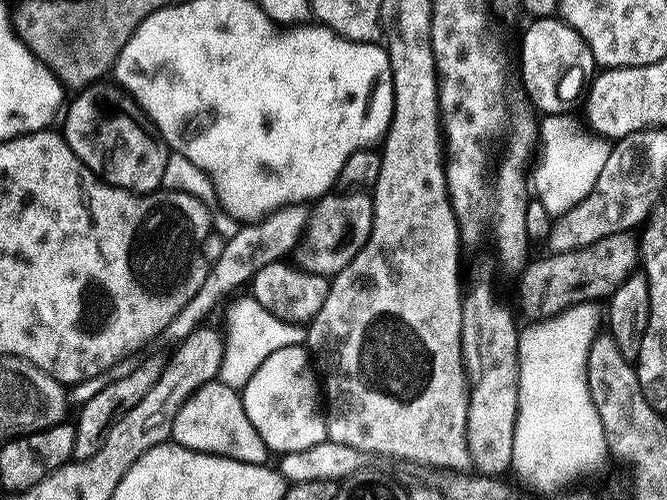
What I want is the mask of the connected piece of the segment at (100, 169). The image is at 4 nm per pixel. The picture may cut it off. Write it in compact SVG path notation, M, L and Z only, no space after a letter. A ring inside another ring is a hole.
M97 82L73 95L76 97L73 98L72 105L70 105L71 100L67 105L68 113L66 113L67 108L63 113L63 116L65 115L64 128L62 127L64 140L90 171L112 187L141 194L157 191L162 185L162 174L166 174L166 162L170 149L159 135L154 134L147 123L140 124L142 116L136 101L129 98L123 88L109 84Z

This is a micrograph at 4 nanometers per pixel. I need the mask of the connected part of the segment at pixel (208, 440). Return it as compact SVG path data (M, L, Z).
M214 379L204 384L180 407L172 423L171 439L183 448L195 452L209 452L211 456L229 456L231 460L247 464L268 464L270 449L254 430L254 422L244 409L244 401L237 389Z

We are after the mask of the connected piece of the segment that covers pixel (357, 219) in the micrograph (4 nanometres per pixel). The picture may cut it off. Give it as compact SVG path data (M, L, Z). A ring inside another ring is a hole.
M333 190L315 201L310 225L298 245L294 260L299 267L319 276L334 277L366 246L374 222L372 197L364 190Z

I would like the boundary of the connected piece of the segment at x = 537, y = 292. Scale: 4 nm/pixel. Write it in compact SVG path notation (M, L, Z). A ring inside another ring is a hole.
M619 232L598 238L598 242L588 248L557 252L547 258L549 260L544 260L541 264L529 263L519 273L519 315L524 315L528 322L549 320L551 316L556 316L575 304L607 301L639 265L639 241L632 232Z

